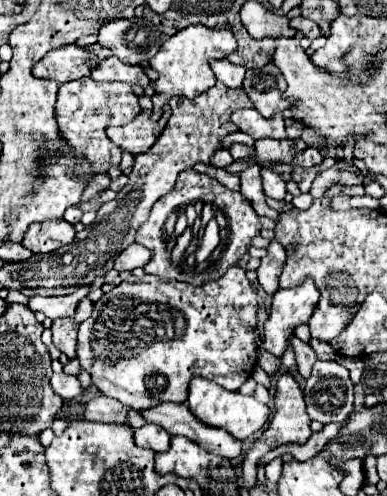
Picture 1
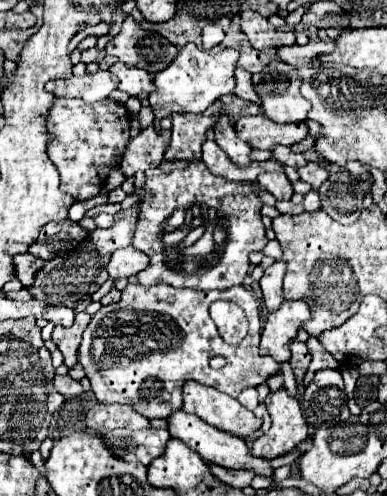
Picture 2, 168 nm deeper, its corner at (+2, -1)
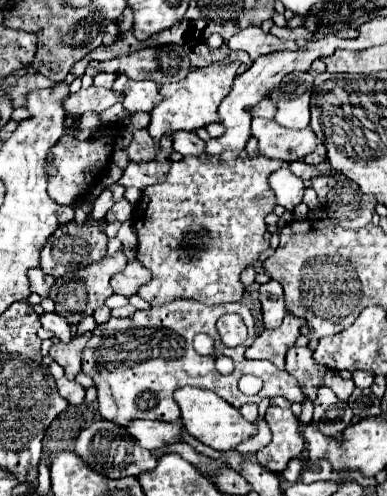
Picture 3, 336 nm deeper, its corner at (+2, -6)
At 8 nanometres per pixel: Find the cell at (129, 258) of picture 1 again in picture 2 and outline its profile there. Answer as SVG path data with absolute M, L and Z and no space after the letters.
M132 245L130 247L124 247L124 249L118 249L112 253L110 257L110 263L108 263L108 273L112 279L128 279L136 273L140 273L142 269L146 269L150 265L150 259L146 257L146 253L134 249Z

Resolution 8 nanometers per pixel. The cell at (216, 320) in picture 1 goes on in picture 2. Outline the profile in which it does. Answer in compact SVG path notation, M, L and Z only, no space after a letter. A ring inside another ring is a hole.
M136 283L122 291L118 303L104 305L92 317L78 349L78 363L84 367L94 397L100 403L124 403L132 405L134 411L148 419L168 419L174 411L182 409L182 385L188 379L238 397L242 389L264 385L268 377L280 373L280 363L272 357L258 355L260 331L258 303L242 285L226 291L194 291L164 283L152 287ZM218 299L238 303L246 311L250 331L238 345L222 341L208 313L210 303ZM214 355L226 359L222 369L212 369L208 365Z

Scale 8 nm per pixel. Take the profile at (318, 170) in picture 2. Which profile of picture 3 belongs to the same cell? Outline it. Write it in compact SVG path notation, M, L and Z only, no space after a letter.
M316 176L316 178L312 178L312 180L310 180L310 184L312 184L312 188L316 190L318 198L320 198L320 200L324 200L324 198L326 198L326 194L328 194L328 190L336 184L336 180L334 180L332 176Z

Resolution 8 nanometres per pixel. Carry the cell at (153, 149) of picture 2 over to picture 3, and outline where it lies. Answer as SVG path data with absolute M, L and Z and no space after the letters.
M150 160L150 162L130 162L122 174L122 178L118 180L118 184L122 186L136 186L140 190L144 190L150 184L158 184L162 182L162 178L166 178L166 170L170 168L168 160Z

